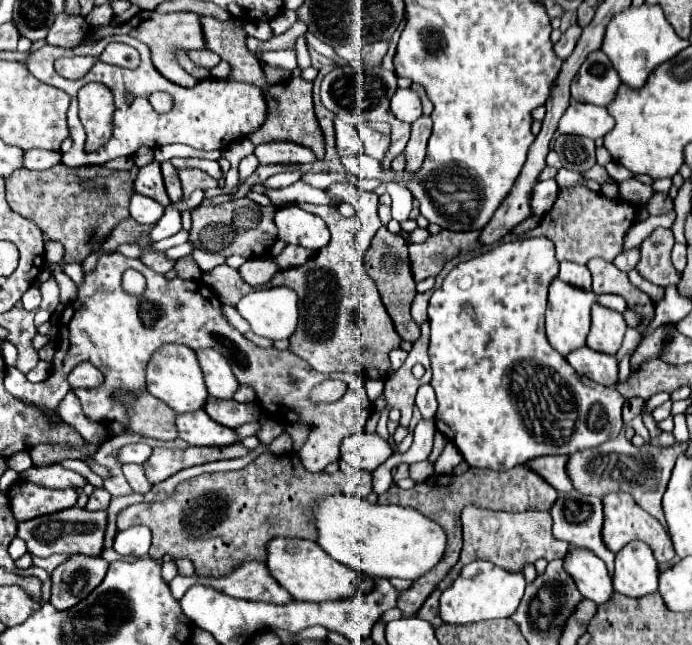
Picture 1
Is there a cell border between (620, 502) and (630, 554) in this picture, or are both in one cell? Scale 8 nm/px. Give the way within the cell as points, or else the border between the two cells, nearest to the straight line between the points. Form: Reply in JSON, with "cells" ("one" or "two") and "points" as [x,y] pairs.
{"cells":"two","points":[[615,553],[622,550],[626,544],[639,540],[650,546],[654,553],[654,558],[656,558],[659,564]]}

